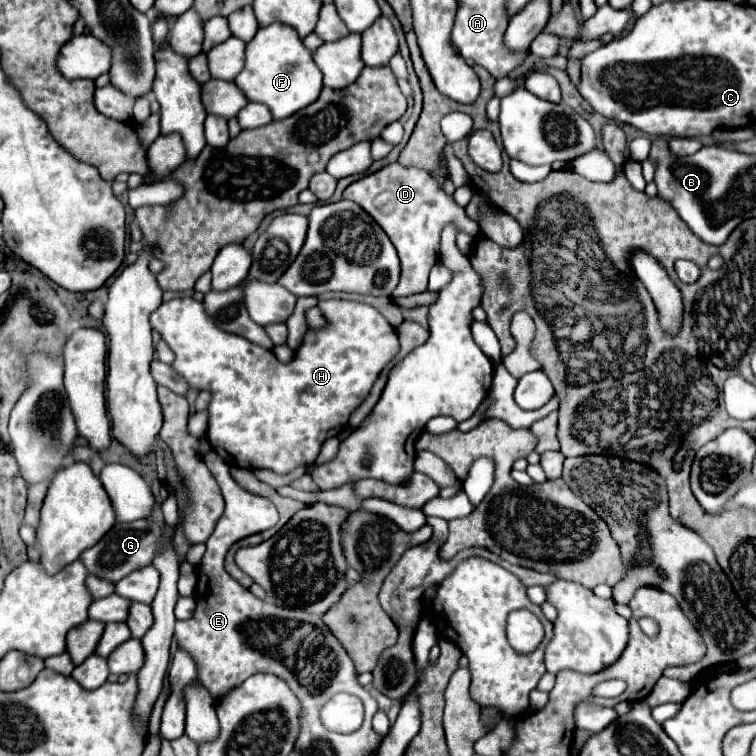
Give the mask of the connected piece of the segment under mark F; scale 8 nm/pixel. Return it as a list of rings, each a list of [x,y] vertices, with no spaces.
[[[281,23],[261,27],[247,43],[245,69],[235,77],[235,81],[249,101],[267,105],[275,121],[289,117],[305,105],[311,105],[323,87],[321,71],[313,61],[313,51],[305,49],[303,39],[297,37],[293,27]]]

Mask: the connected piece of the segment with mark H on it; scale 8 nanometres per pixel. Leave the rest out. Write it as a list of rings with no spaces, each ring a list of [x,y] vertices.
[[[177,297],[177,299],[171,299],[171,301],[165,301],[159,305],[159,309],[151,315],[151,325],[153,329],[157,329],[161,333],[161,337],[165,339],[165,343],[171,347],[171,351],[175,353],[175,363],[173,363],[173,369],[177,373],[181,373],[191,387],[195,389],[207,389],[213,393],[213,399],[209,403],[209,429],[207,429],[207,439],[211,443],[211,447],[223,457],[225,463],[229,465],[237,465],[237,467],[245,467],[245,469],[271,469],[271,471],[277,471],[277,473],[289,473],[291,469],[295,469],[297,465],[311,465],[317,455],[319,455],[319,449],[323,445],[323,441],[327,441],[329,437],[335,437],[341,427],[349,421],[349,415],[367,399],[373,383],[377,381],[379,373],[383,371],[383,367],[399,353],[399,339],[397,339],[397,331],[389,325],[389,321],[385,321],[385,317],[381,317],[381,313],[377,313],[377,309],[373,309],[371,305],[365,305],[365,303],[353,303],[353,301],[319,301],[319,309],[325,313],[327,317],[327,327],[325,329],[309,329],[307,335],[303,337],[303,343],[299,345],[299,349],[295,351],[295,357],[291,363],[283,365],[281,361],[277,361],[277,357],[247,341],[245,337],[237,337],[233,333],[225,333],[223,329],[217,329],[217,325],[213,325],[213,321],[209,319],[209,315],[205,313],[205,307],[203,303],[195,301],[193,297]]]

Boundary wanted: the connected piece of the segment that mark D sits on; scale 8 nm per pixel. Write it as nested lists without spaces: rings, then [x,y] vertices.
[[[389,163],[383,169],[351,183],[343,191],[343,199],[351,199],[361,205],[395,245],[401,259],[401,281],[393,291],[395,299],[427,291],[427,277],[431,267],[439,261],[439,237],[447,223],[453,221],[461,227],[461,231],[471,235],[477,235],[479,231],[477,223],[465,215],[465,209],[455,203],[453,195],[447,195],[439,181],[419,167]]]

